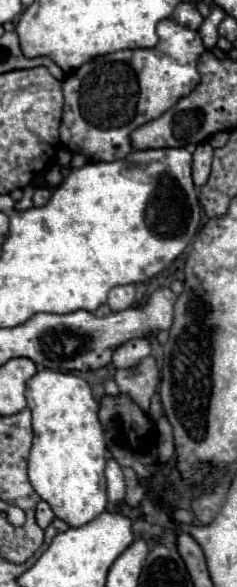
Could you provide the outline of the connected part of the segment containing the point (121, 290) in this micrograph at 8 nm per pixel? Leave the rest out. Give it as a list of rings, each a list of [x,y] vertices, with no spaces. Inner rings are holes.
[[[119,285],[109,293],[109,307],[111,311],[129,309],[135,303],[135,287],[133,285]]]

